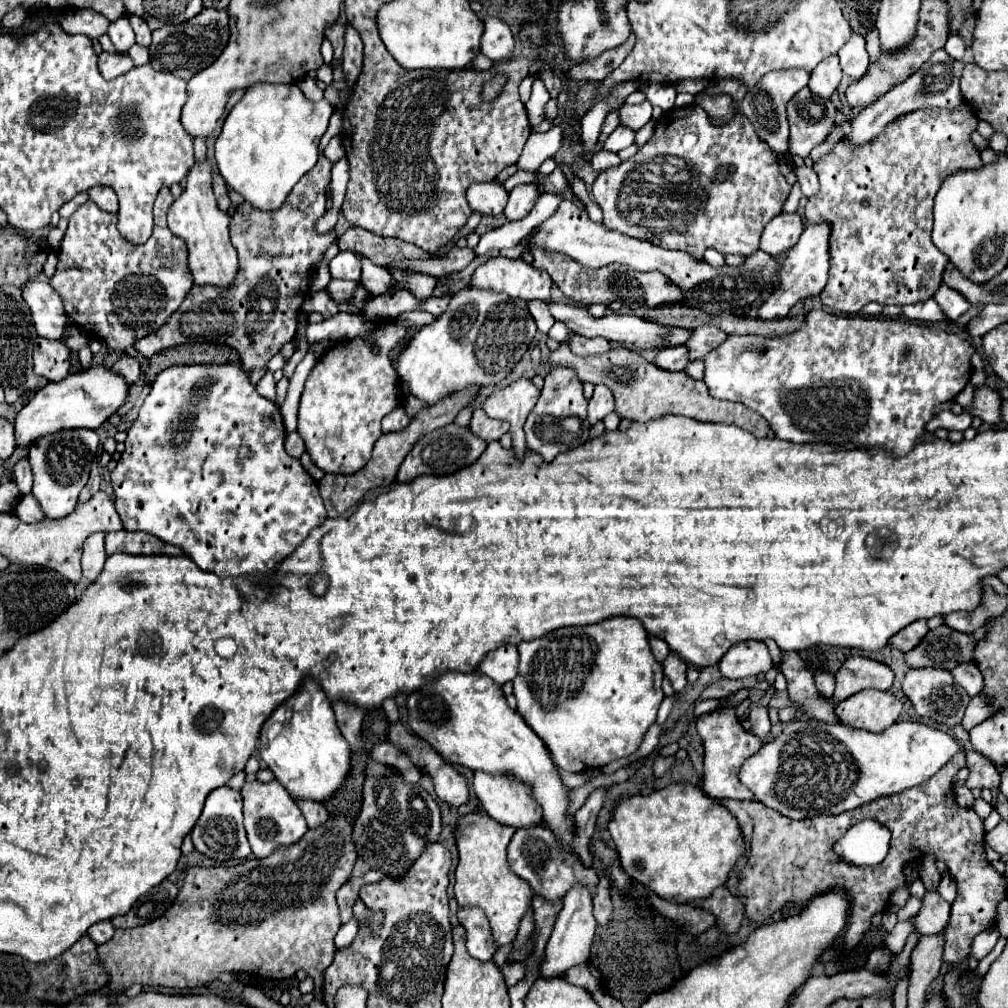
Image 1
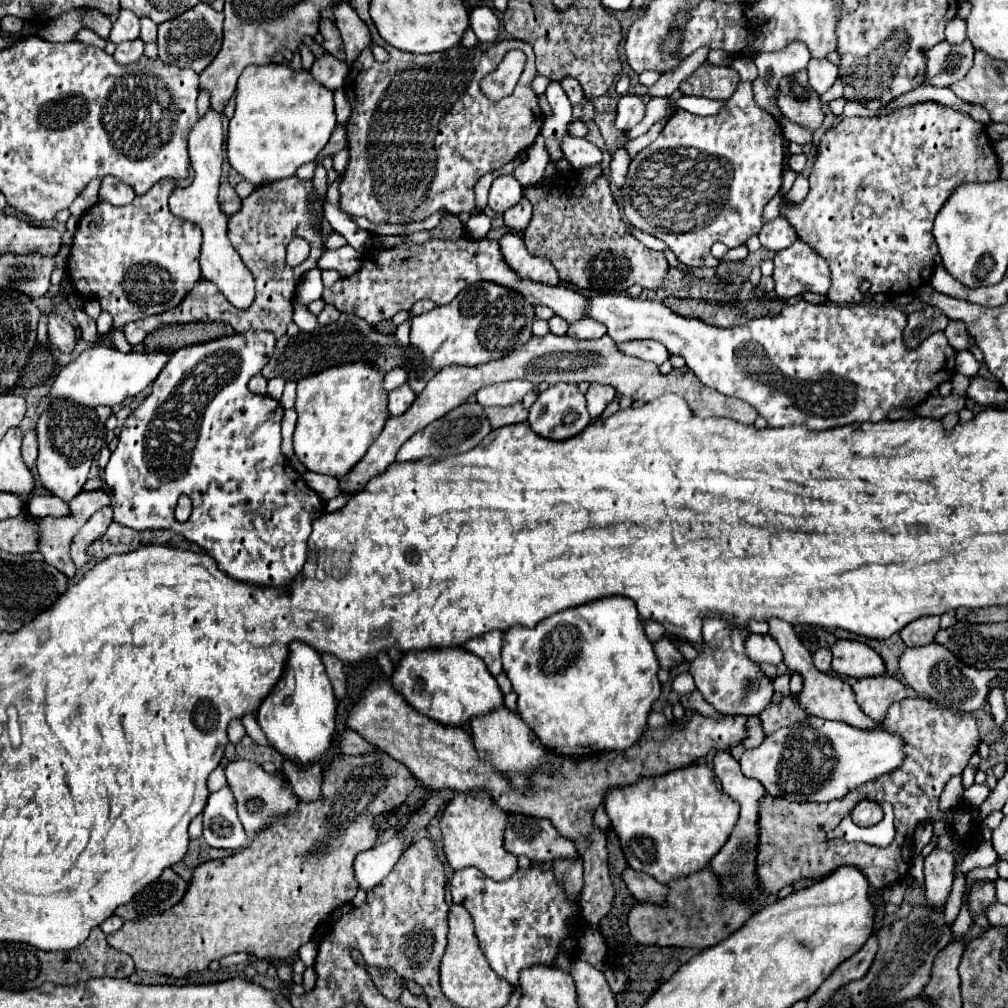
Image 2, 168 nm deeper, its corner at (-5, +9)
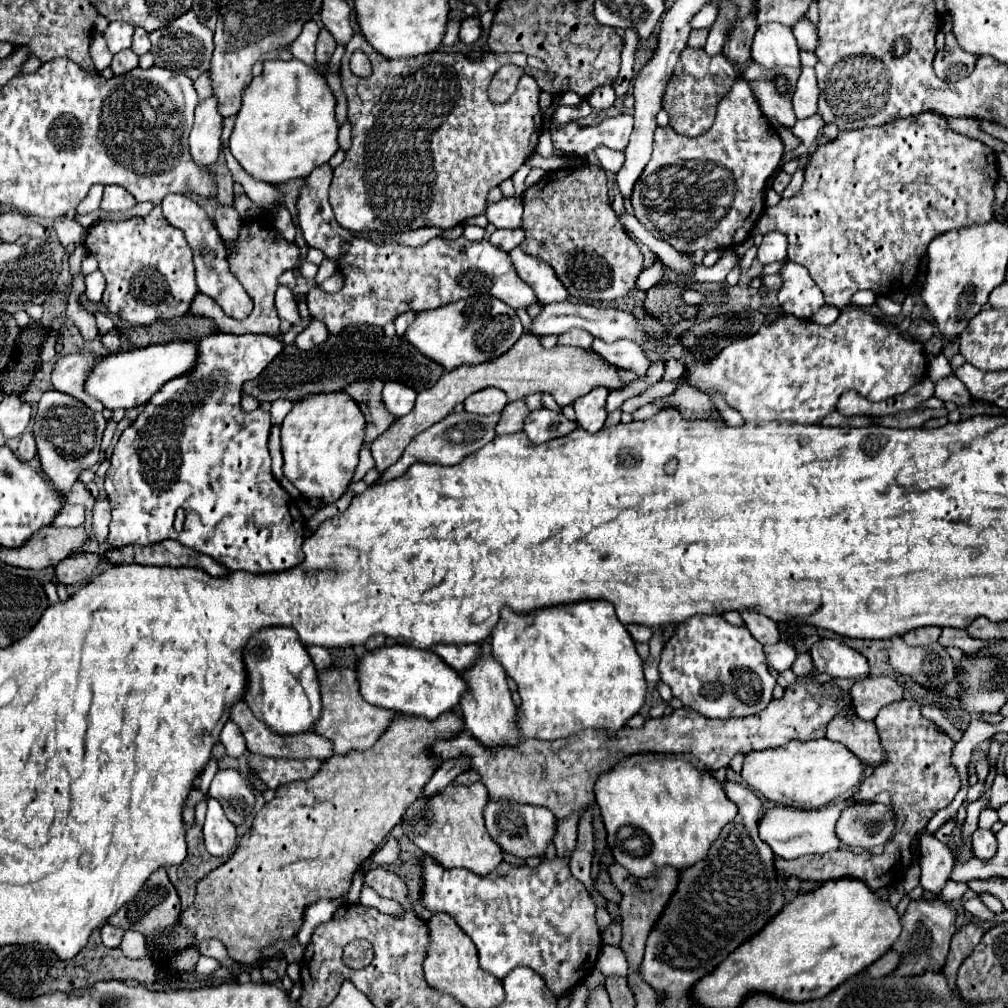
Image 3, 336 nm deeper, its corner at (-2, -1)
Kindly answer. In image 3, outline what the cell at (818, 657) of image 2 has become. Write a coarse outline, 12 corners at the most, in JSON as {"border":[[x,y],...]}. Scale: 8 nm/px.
{"border":[[799,654],[791,670],[795,676],[807,676],[813,672],[811,656]]}

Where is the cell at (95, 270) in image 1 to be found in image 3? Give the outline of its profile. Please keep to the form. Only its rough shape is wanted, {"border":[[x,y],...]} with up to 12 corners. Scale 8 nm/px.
{"border":[[163,218],[97,222],[85,246],[101,302],[131,324],[197,294],[185,236]]}

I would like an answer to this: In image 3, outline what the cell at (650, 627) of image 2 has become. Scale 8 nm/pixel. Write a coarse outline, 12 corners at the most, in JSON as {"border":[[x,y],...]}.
{"border":[[629,624],[627,630],[635,642],[649,642],[651,630],[641,624]]}

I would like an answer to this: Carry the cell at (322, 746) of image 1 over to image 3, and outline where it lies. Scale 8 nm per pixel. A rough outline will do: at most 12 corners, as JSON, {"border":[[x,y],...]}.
{"border":[[297,632],[243,648],[245,702],[279,734],[313,730],[317,670]]}

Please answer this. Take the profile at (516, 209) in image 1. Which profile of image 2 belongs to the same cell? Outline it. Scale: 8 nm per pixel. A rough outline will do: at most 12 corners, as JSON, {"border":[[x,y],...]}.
{"border":[[520,198],[504,212],[504,224],[524,232],[532,218],[532,204]]}

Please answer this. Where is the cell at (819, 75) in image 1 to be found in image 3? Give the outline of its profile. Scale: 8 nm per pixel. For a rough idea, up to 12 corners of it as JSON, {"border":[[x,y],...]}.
{"border":[[803,68],[793,92],[793,112],[803,120],[817,112],[815,70]]}

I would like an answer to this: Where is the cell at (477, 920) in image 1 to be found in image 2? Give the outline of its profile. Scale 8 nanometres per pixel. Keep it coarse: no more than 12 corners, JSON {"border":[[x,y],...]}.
{"border":[[552,870],[454,872],[492,970],[518,986],[576,932]]}

